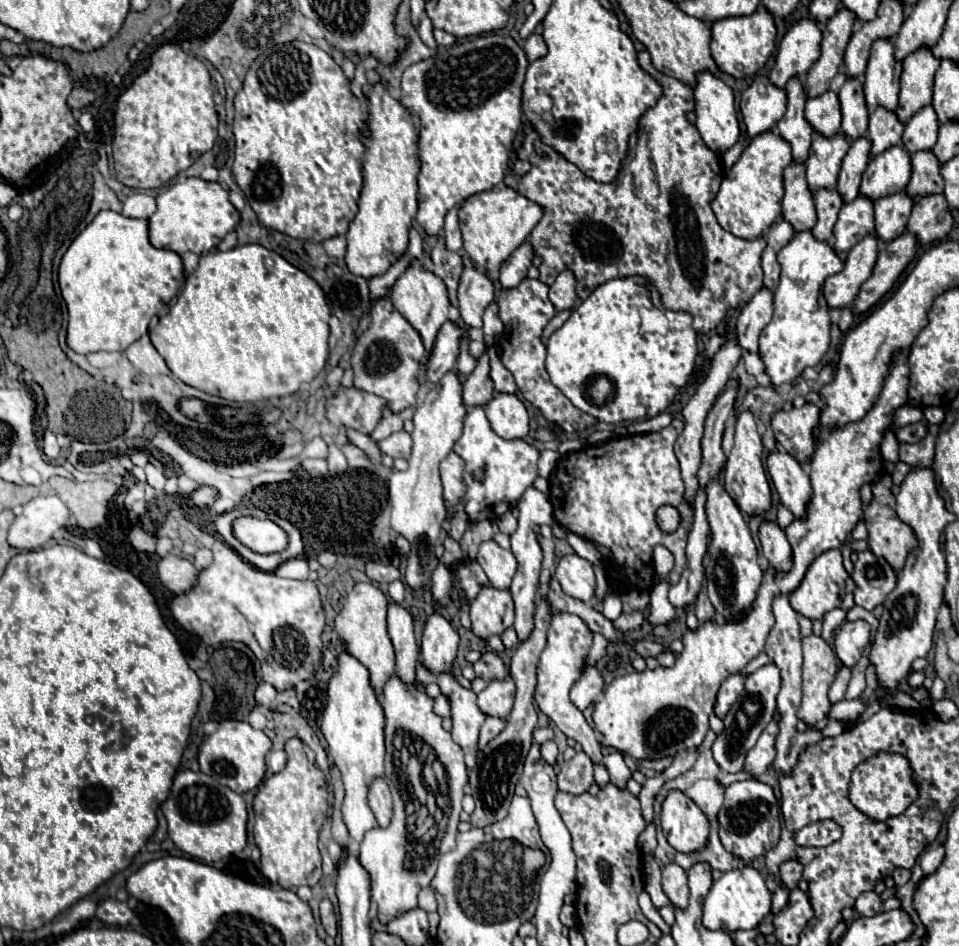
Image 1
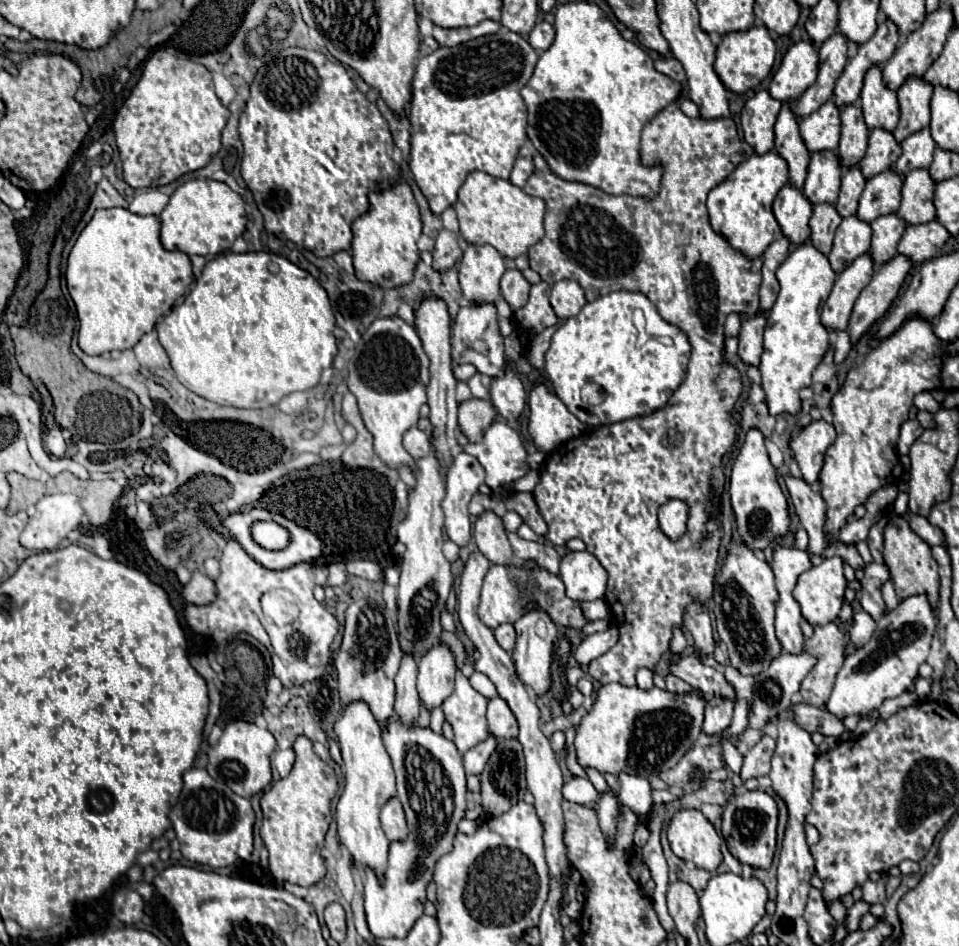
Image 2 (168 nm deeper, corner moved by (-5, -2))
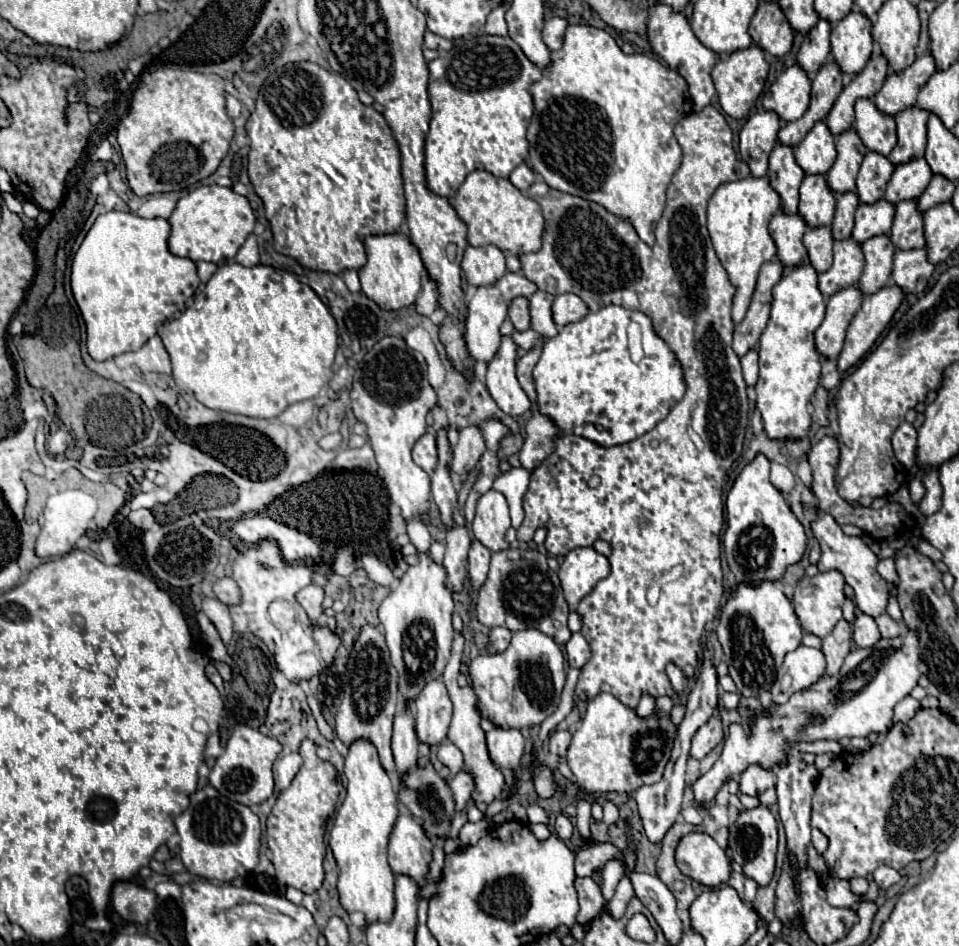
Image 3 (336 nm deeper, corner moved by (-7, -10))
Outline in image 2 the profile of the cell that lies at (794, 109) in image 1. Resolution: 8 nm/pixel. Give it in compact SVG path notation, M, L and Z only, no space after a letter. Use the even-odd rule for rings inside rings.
M788 105L782 107L778 121L774 125L774 151L788 163L788 183L796 189L802 189L806 173L808 173L808 159L810 151L804 147L798 131L798 119L794 117Z

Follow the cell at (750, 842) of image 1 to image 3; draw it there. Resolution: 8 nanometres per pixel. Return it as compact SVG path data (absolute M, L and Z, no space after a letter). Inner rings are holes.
M758 805L754 809L744 809L734 825L730 825L730 839L728 839L728 857L730 861L736 861L742 865L744 875L754 879L758 885L768 885L774 875L774 859L776 859L776 847L778 847L778 831L776 831L776 819L768 811L768 807Z

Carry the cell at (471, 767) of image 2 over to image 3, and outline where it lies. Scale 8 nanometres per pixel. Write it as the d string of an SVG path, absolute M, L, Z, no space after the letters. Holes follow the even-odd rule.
M458 771L454 777L448 779L448 785L454 793L454 801L456 801L456 811L464 809L472 791L474 791L474 779L468 771Z

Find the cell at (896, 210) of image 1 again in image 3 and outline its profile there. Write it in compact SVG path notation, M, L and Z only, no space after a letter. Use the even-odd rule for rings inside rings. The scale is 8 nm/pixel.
M876 235L862 243L862 251L866 265L858 281L858 287L864 295L870 295L888 285L896 247L888 235Z

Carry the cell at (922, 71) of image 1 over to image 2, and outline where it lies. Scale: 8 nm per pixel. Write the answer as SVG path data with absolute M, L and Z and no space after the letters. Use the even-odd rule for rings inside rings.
M910 77L898 89L898 105L900 105L900 123L894 131L894 139L900 143L908 135L928 127L930 119L930 97L932 85L920 77Z

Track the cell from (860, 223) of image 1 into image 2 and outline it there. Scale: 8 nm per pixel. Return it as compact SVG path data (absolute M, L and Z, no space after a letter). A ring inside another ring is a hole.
M858 217L842 219L840 227L836 229L834 247L828 255L828 261L836 273L840 273L844 267L848 267L856 257L868 253L870 249L870 237L872 229L868 223L860 221Z

